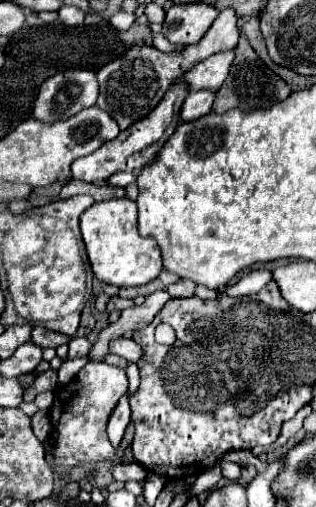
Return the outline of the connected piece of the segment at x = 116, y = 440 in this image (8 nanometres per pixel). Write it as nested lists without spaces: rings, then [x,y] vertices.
[[[123,395],[123,399],[119,399],[119,403],[109,419],[109,425],[107,425],[107,435],[109,435],[109,441],[113,443],[113,447],[119,447],[129,421],[131,421],[129,399],[127,399],[127,395]]]

